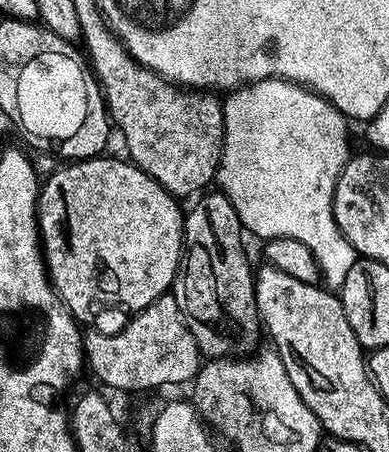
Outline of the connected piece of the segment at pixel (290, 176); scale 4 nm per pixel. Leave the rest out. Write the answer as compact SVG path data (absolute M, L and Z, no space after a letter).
M279 77L252 81L232 90L226 97L229 98L223 101L225 146L221 149L221 163L216 175L220 192L233 204L237 217L248 232L250 229L262 239L286 237L305 243L317 261L324 284L330 290L340 290L359 258L339 231L333 214L337 180L351 156L349 133L345 130L347 119L318 93Z

